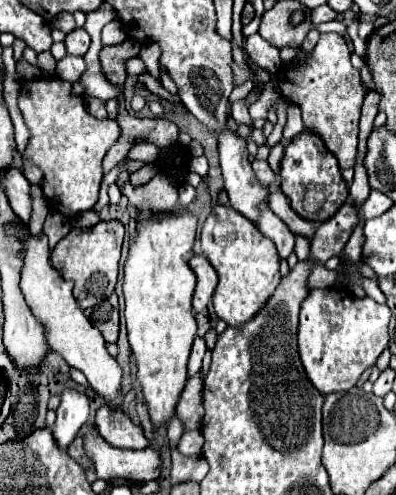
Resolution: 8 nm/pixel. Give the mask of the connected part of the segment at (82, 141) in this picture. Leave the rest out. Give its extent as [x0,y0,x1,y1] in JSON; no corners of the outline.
[19,78,121,216]

